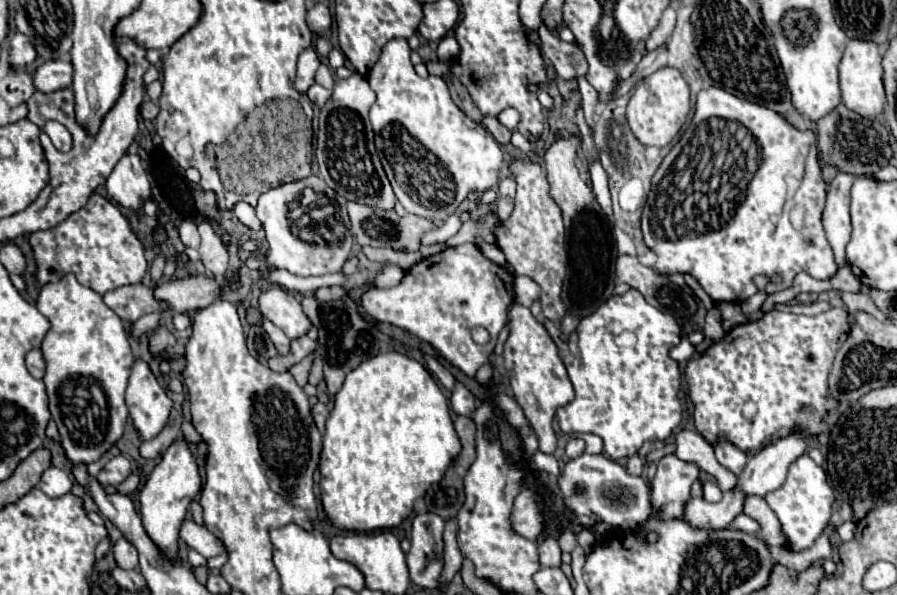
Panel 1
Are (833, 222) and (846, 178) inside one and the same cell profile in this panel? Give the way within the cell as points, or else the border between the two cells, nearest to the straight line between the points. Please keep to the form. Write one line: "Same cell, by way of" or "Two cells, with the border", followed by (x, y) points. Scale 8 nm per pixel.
Same cell, by way of (839, 200)

